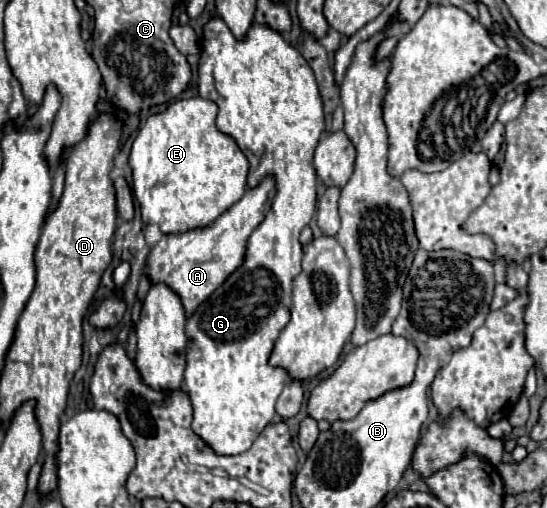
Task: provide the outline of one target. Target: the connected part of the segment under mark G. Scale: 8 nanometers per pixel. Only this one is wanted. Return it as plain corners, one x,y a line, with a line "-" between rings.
214,18
204,26
202,56
198,62
198,90
200,96
218,104
216,126
220,132
232,136
244,156
250,162
248,188
256,188
264,182
266,174
276,180
276,194
270,210
258,228
250,234
246,244
246,258
242,266
228,276
228,280
204,300
198,310
186,322
186,372
184,390
190,396
194,408
192,430
222,456
236,456
246,452
260,432
272,422
276,400
288,380
286,370
268,364
274,340
290,320
292,308
292,280
302,272
302,244
300,232
312,220
316,212
316,172
312,168
312,156
320,134
324,132
322,98
314,80
314,72
308,62
294,50
280,34
258,26
250,26
246,40
236,40
228,26

